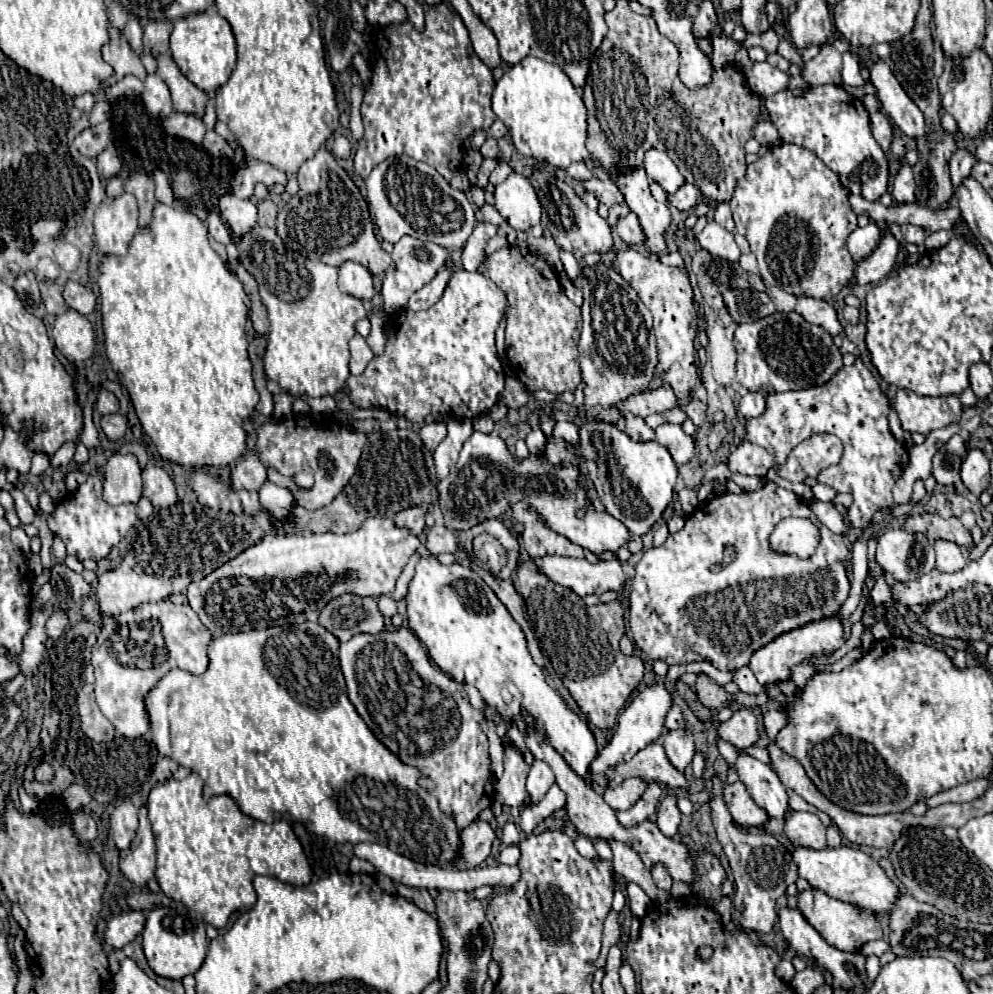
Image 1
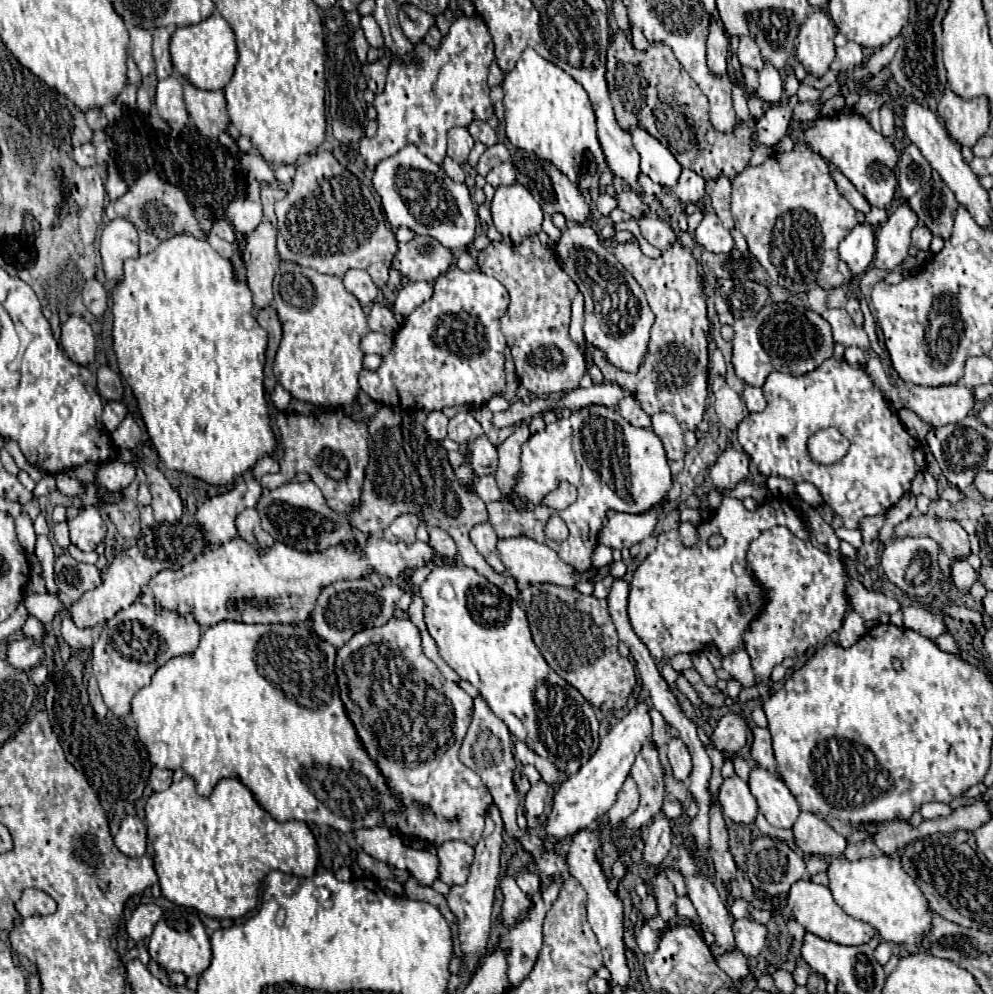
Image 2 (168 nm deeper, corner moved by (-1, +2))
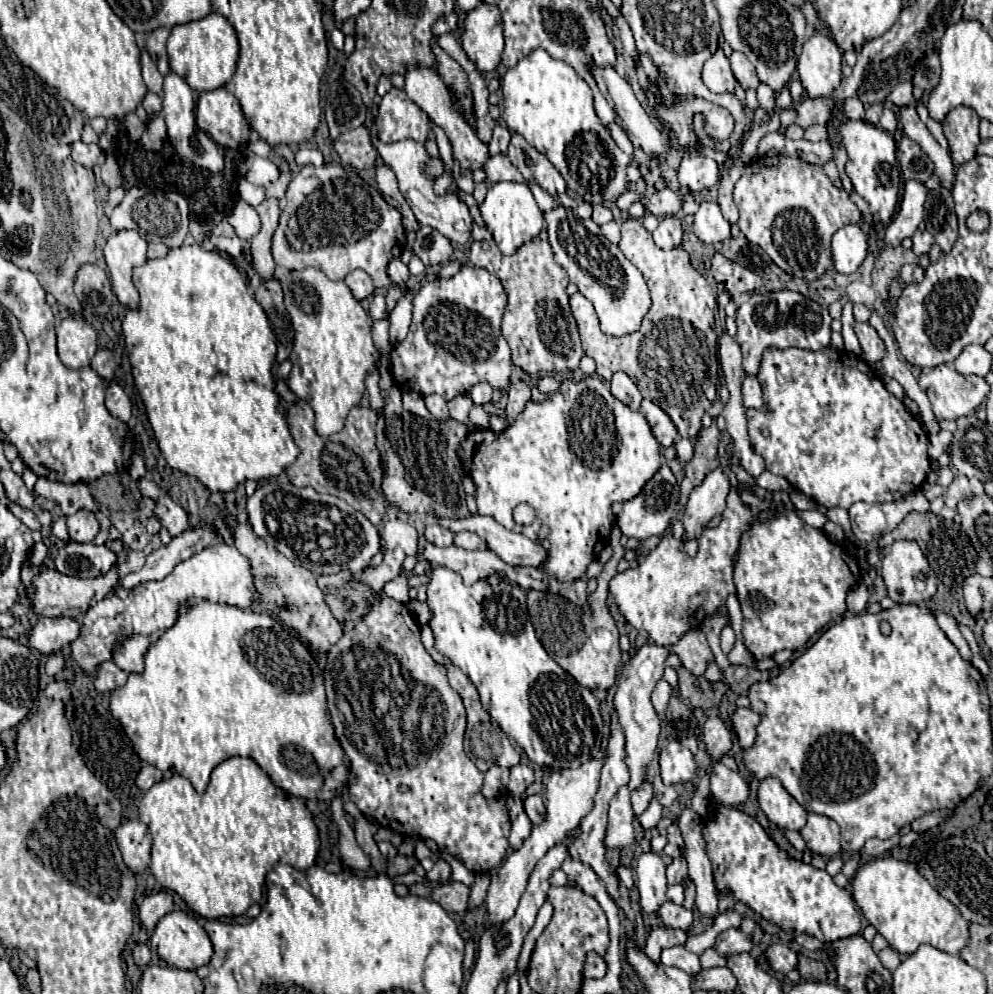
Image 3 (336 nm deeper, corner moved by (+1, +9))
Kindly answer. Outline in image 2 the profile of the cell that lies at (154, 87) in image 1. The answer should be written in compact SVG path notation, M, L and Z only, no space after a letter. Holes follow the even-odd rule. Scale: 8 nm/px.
M175 76L159 80L155 104L157 104L157 114L171 126L175 134L181 134L181 130L189 124L189 112L183 102L181 80Z

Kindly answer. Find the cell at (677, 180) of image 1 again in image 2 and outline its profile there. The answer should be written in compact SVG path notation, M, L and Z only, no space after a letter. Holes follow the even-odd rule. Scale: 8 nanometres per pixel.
M633 128L631 138L641 156L641 172L645 172L653 182L673 188L681 174L681 164L677 164L675 156L643 128Z

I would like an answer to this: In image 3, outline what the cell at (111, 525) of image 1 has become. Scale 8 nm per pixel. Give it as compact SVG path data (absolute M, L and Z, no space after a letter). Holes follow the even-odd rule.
M79 509L77 513L67 517L69 537L77 543L91 543L93 537L99 533L101 523L97 521L95 513L89 509Z

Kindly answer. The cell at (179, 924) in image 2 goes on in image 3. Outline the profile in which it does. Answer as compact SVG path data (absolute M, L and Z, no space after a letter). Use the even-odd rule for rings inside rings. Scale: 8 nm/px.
M175 909L159 919L150 941L157 943L157 955L175 969L197 969L201 965L207 965L213 957L213 945L205 933L205 929L197 923L197 919L191 913L185 913L181 909Z

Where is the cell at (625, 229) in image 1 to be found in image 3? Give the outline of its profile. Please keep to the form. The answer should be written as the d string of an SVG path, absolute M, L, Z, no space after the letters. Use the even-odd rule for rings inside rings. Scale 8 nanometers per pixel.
M669 215L659 221L659 227L653 231L653 241L661 249L673 249L681 245L681 235L683 235L681 219L675 215Z

